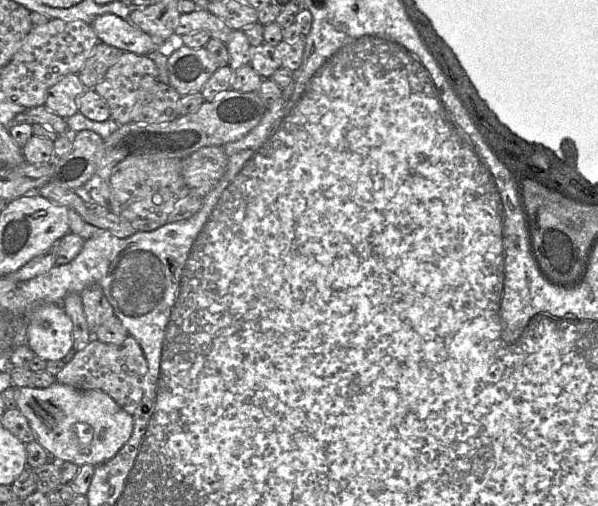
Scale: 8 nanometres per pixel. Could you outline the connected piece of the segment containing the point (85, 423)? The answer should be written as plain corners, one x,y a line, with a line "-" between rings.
55,381
46,388
16,387
17,408
27,418
36,441
56,459
97,466
113,458
133,432
133,416
101,390
80,390

